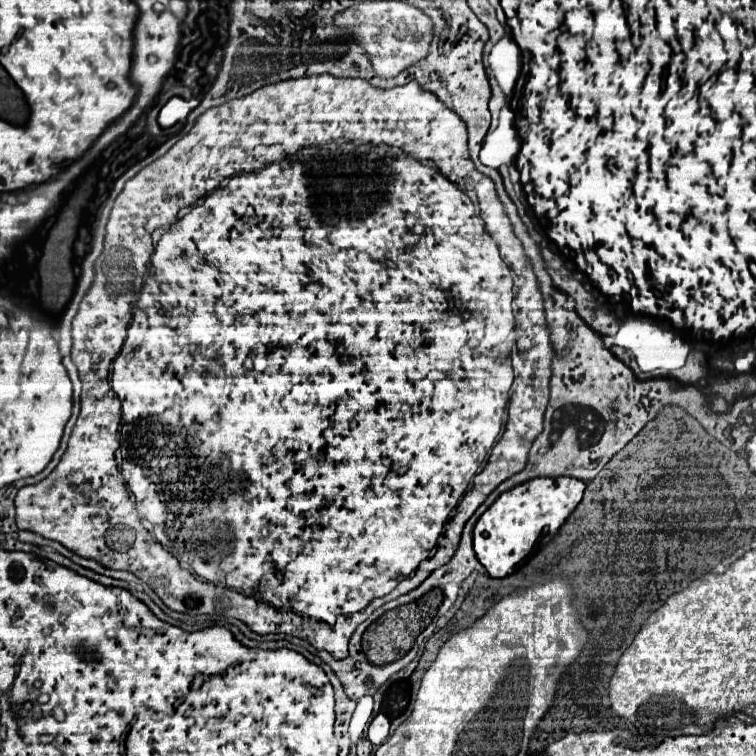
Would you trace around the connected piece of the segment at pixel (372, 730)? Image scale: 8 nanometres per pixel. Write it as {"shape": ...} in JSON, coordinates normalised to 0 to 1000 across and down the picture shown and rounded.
{"shape":[[[500,943],[487,962],[487,978],[492,985],[503,985],[511,980],[513,972],[516,972],[516,954],[508,943]]]}

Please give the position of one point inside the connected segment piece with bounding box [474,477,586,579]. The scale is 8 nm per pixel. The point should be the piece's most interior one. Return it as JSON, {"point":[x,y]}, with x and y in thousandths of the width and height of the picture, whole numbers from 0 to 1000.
{"point":[668,708]}

